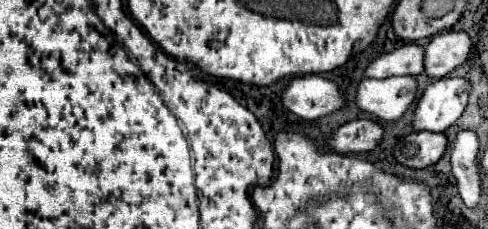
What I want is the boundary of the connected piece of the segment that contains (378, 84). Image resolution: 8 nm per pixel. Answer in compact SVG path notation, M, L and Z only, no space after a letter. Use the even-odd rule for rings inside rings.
M392 76L384 80L364 78L358 84L356 104L360 110L374 114L380 122L398 120L418 96L418 80L414 76Z

